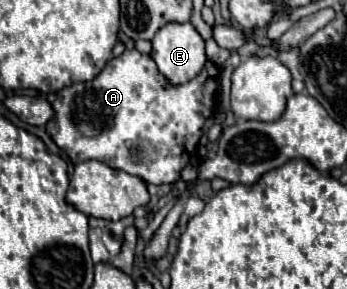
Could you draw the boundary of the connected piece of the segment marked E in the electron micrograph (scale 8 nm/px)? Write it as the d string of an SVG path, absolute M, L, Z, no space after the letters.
M192 22L164 24L152 38L150 56L170 84L182 84L196 78L208 60L204 40Z

